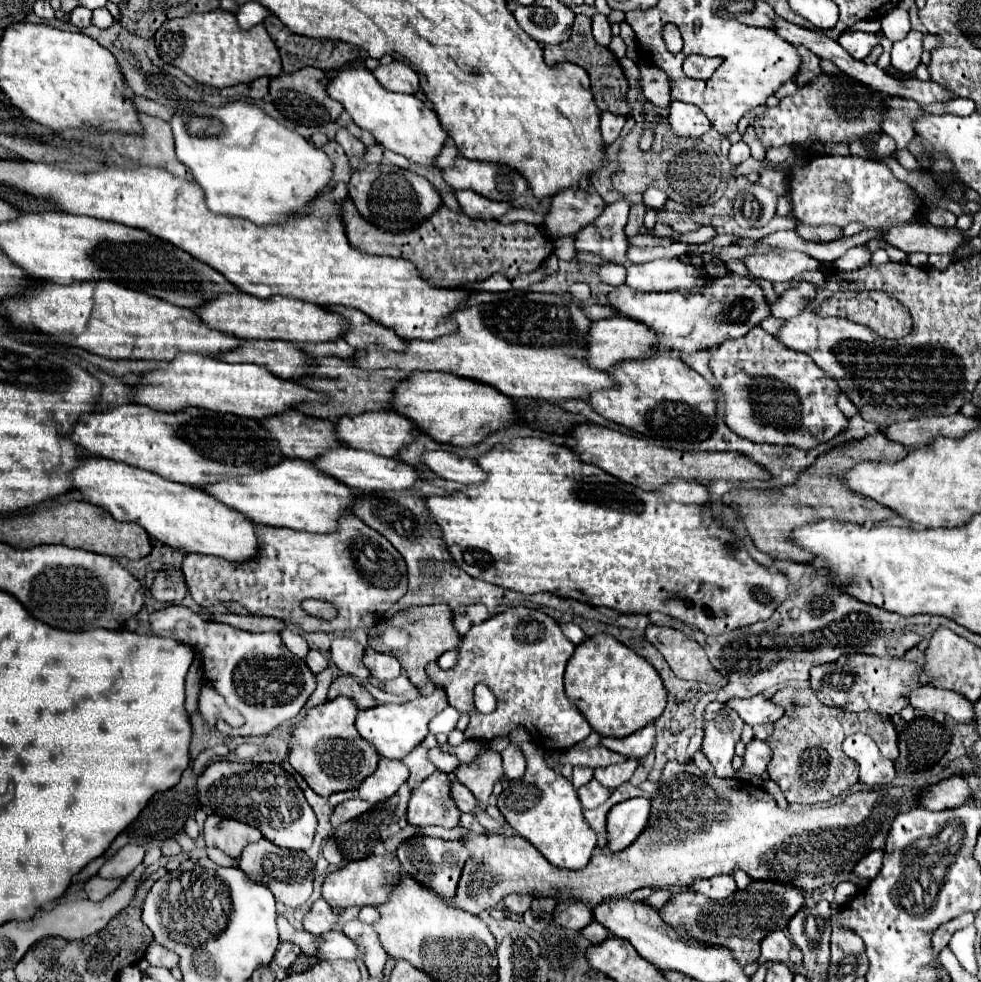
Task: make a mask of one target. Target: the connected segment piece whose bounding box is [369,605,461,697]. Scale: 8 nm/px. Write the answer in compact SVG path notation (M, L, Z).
M449 605L409 607L405 611L395 613L391 619L377 623L369 631L369 647L373 647L377 653L389 653L397 661L401 661L401 667L405 669L409 681L419 689L419 693L423 697L427 697L435 691L435 685L429 681L429 677L425 673L425 665L439 659L445 651L457 649L459 641L461 639L453 627Z

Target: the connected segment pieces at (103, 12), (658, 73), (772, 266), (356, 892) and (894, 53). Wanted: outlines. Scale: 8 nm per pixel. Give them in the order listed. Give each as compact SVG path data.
M101 7L101 9L93 9L91 23L93 23L95 27L103 29L103 27L107 27L107 25L111 25L111 23L113 23L113 17L111 17L111 13L109 13L105 7Z
M647 63L639 65L639 71L643 75L641 83L643 83L643 95L647 97L647 101L659 107L669 107L671 105L671 77L667 77L663 69L655 65L647 65Z
M769 251L747 257L745 267L759 279L771 283L791 283L801 273L819 269L821 263L803 251Z
M373 855L363 861L351 861L345 867L329 873L325 877L321 895L331 907L335 907L339 911L343 911L347 907L361 907L361 905L377 907L389 899L391 887L387 887L387 883L391 883L397 875L401 875L401 865L397 863L397 859L393 859L391 855L383 855L383 857Z
M911 31L905 39L893 43L891 49L891 65L903 73L913 73L921 61L921 41L923 33Z

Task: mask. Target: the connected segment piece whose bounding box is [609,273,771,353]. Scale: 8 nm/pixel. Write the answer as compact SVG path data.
M727 273L723 279L711 279L703 293L639 293L627 285L619 285L617 293L609 295L609 303L621 315L641 321L655 329L659 337L659 351L679 351L679 353L695 353L699 349L715 349L727 339L737 339L747 335L753 327L757 327L763 319L771 317L767 313L767 299L763 289L749 281L747 277L739 277L735 273Z

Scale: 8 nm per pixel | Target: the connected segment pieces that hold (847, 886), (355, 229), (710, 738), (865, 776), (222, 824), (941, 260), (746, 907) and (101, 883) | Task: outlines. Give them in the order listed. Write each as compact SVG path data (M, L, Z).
M839 883L835 887L835 903L845 905L855 893L857 893L857 887L853 883Z
M351 199L343 201L343 221L351 245L367 253L407 259L421 269L423 277L431 277L431 283L437 285L471 285L475 281L489 279L493 273L513 279L519 273L531 273L539 269L545 261L545 255L549 257L553 253L553 243L549 237L545 241L543 231L531 223L517 221L503 225L499 221L471 219L465 213L455 213L445 205L417 229L405 233L389 233L373 227L359 215Z
M713 701L707 705L703 713L703 745L701 751L715 767L717 777L735 777L735 769L731 767L731 759L735 755L735 743L739 741L743 721L725 703Z
M865 733L849 735L843 741L843 751L861 767L859 781L869 787L881 787L893 781L895 767L893 761L881 755L875 741Z
M209 815L205 821L205 843L207 847L217 847L223 853L239 859L245 845L259 841L263 835L259 829L245 825L241 821L223 819L219 815Z
M929 255L929 267L947 269L953 263L953 255Z
M753 881L749 889L737 891L725 901L713 901L695 891L685 891L673 895L665 907L659 909L663 921L671 927L687 929L695 941L705 945L723 945L735 953L735 959L741 965L753 963L759 959L761 939L777 929L787 927L789 917L803 907L803 893L791 885L781 885L775 881Z
M99 875L91 877L87 883L85 883L85 893L87 893L87 899L91 901L101 901L105 899L109 893L113 893L117 887L119 887L121 881L115 881L115 879L101 879Z

